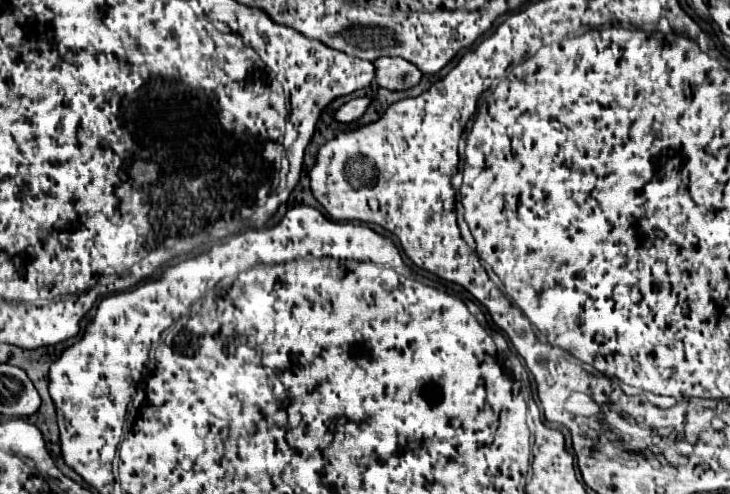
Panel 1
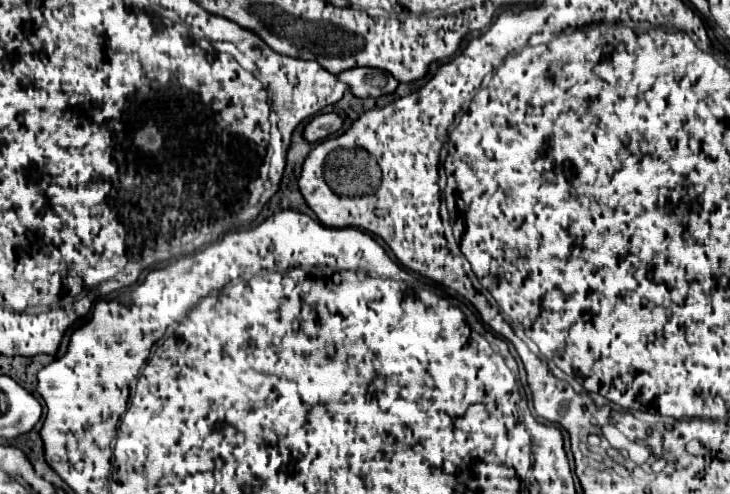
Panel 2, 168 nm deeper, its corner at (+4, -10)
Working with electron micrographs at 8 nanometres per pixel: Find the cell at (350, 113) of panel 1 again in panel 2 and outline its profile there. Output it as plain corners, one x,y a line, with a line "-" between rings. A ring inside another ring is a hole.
319,114
305,126
303,136
309,142
319,142
323,138
337,134
341,126
343,126
343,118
339,114

